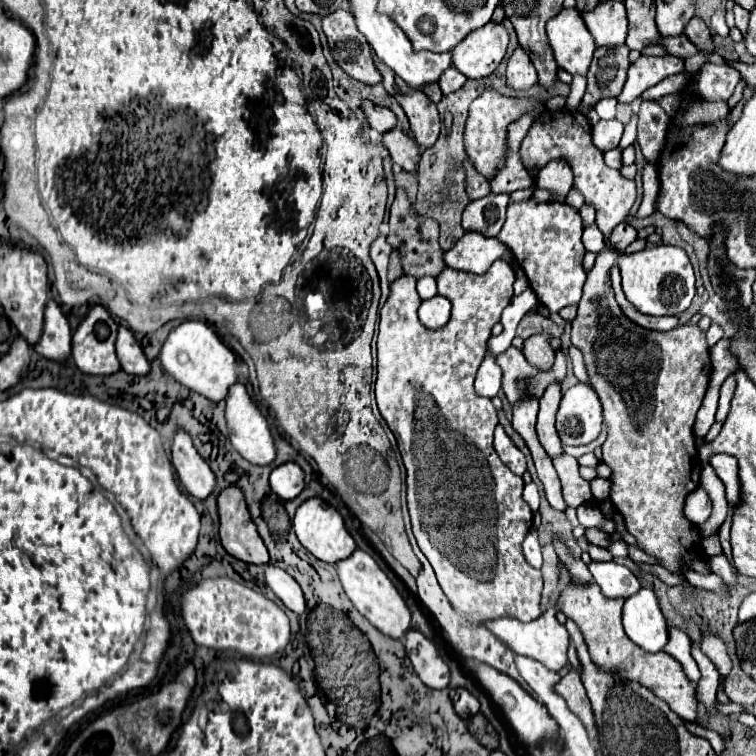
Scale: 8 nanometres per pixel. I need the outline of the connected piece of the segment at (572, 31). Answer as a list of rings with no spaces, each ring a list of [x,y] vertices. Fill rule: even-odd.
[[[562,9],[554,19],[548,21],[546,31],[558,67],[570,75],[586,75],[596,43],[586,25],[582,25],[578,11]]]

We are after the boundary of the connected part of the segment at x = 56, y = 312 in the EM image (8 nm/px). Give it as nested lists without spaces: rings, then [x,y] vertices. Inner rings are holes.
[[[48,301],[46,305],[46,317],[44,317],[44,333],[40,341],[34,345],[34,351],[38,351],[42,357],[50,361],[66,361],[72,353],[72,331],[70,323],[60,311],[56,301]]]

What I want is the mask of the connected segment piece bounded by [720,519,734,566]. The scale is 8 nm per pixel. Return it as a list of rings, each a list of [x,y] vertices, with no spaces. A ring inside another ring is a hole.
[[[726,519],[726,523],[720,529],[720,543],[723,549],[723,554],[727,557],[729,562],[733,565],[731,545],[730,545],[730,519]]]

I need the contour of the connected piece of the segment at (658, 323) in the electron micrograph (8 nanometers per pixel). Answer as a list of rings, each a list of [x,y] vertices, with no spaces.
[[[622,305],[626,317],[630,317],[636,325],[650,329],[650,331],[670,331],[678,327],[678,317],[646,317],[634,309],[634,305]]]

